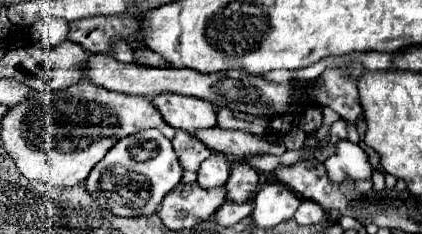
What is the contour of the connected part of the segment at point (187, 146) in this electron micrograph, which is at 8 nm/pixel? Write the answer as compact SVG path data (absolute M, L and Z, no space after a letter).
M178 130L174 140L172 140L172 146L178 154L178 160L180 160L180 166L184 170L190 170L190 172L198 172L200 164L212 154L202 142L198 142L192 134L188 132L182 132Z

